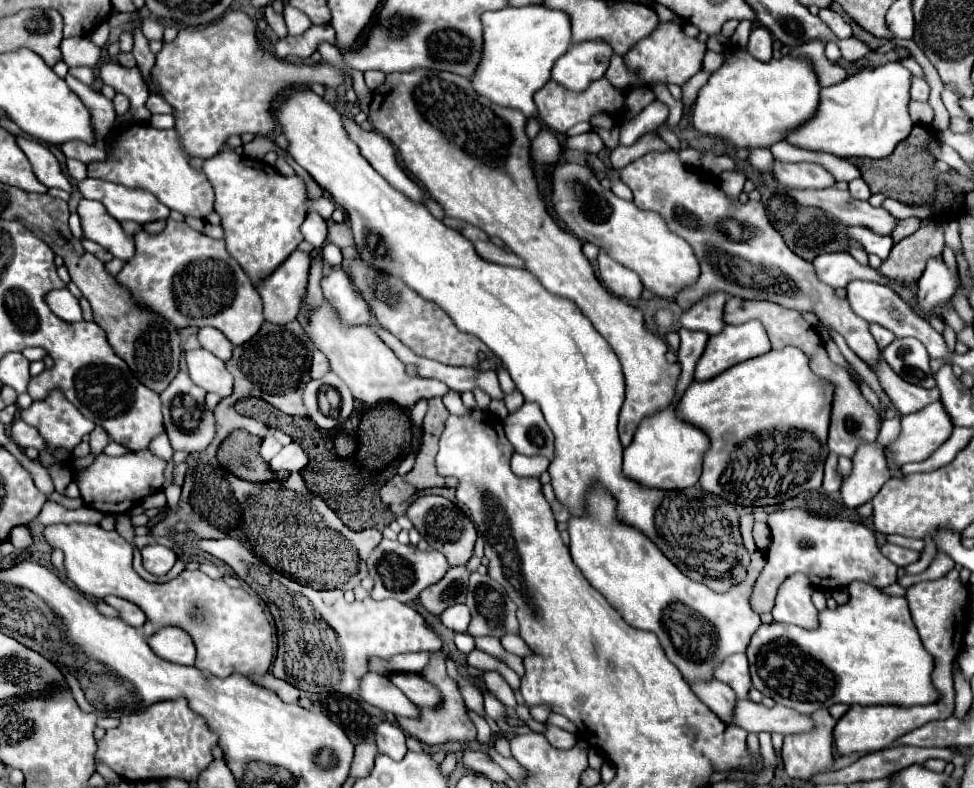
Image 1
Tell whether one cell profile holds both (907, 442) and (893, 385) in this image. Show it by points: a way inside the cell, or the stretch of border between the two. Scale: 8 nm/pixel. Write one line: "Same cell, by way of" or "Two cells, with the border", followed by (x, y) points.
Two cells, with the border (903, 416), (911, 415), (912, 413), (917, 413), (919, 410), (925, 409), (928, 405), (931, 405), (932, 403), (941, 400)

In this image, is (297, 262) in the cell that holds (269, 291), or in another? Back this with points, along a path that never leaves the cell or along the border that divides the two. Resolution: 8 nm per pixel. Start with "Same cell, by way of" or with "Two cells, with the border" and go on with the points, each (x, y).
Same cell, by way of (270, 284), (288, 282)

